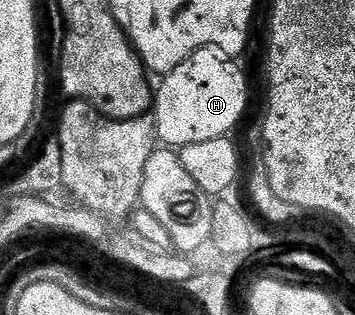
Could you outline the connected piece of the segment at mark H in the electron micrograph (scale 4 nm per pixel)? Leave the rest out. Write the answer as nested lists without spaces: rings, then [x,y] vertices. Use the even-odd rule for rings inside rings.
[[[199,49],[160,80],[163,82],[154,90],[153,116],[158,140],[164,146],[182,147],[234,134],[247,109],[247,77],[239,64],[236,58],[220,49]]]

